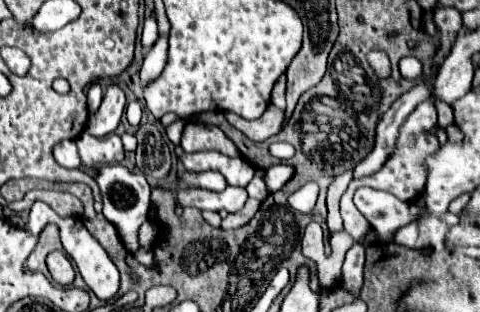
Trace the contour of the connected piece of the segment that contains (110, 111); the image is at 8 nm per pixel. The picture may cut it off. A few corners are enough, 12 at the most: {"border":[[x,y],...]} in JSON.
{"border":[[109,84],[85,130],[95,138],[115,132],[125,112],[125,92]]}

